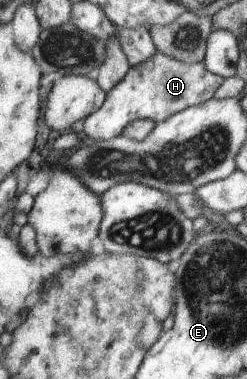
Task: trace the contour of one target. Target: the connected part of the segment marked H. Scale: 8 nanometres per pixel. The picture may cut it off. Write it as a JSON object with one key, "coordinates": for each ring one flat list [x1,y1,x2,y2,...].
{"coordinates":[[156,51,148,61,131,67,118,84,106,93,102,107,88,115,84,121,82,137,87,141,102,141,118,137,128,123,151,119,160,123,195,105,214,98,224,83,224,78,206,69,203,61,184,63,162,51]]}

